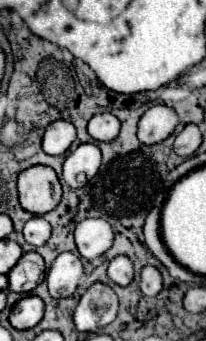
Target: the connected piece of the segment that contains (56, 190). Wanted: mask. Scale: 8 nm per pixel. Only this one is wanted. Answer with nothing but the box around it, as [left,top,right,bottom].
[18,166,62,216]

